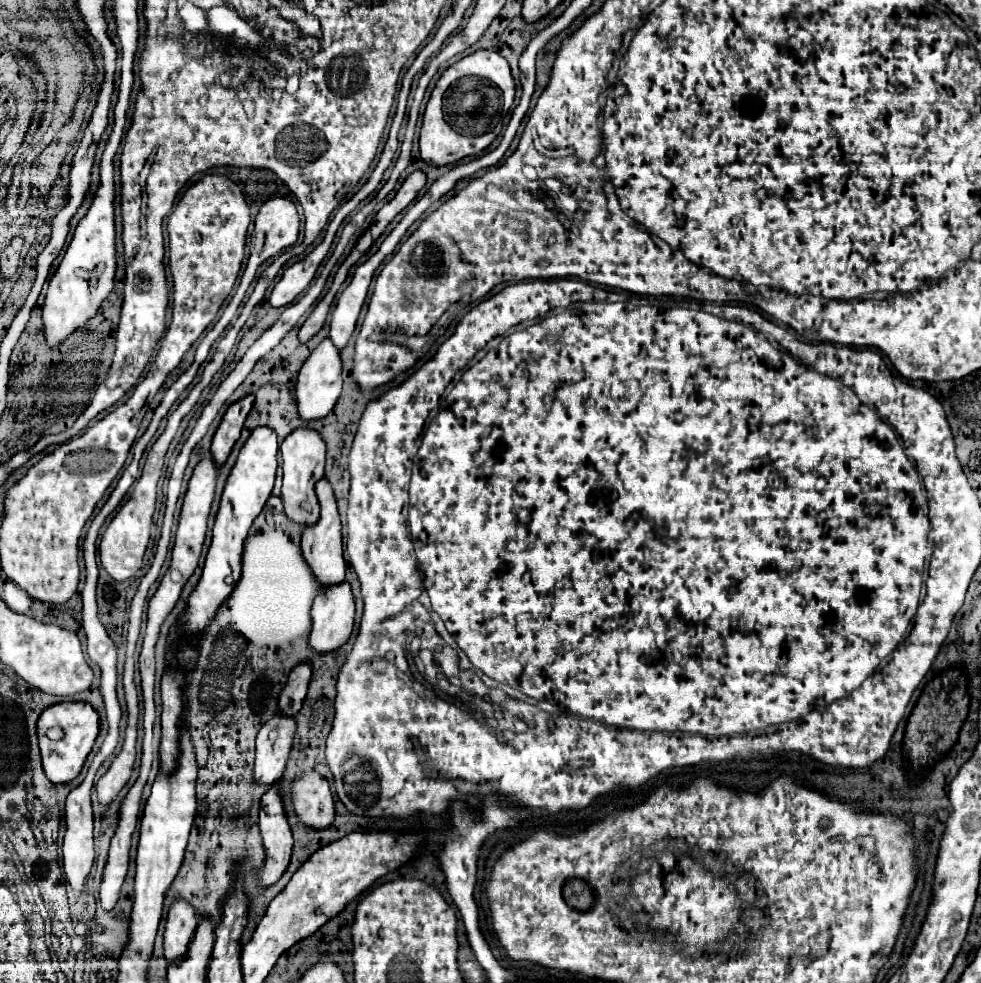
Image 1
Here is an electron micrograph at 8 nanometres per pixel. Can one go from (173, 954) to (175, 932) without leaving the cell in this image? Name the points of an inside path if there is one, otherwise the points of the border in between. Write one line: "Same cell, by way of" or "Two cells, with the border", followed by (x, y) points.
Same cell, by way of (174, 943)

